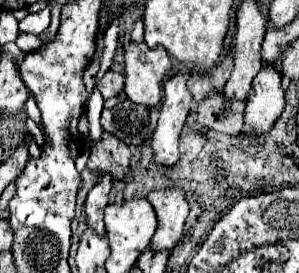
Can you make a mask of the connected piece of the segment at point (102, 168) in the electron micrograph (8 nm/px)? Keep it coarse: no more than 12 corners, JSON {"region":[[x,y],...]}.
{"region":[[104,132],[92,146],[88,170],[124,180],[130,148]]}

